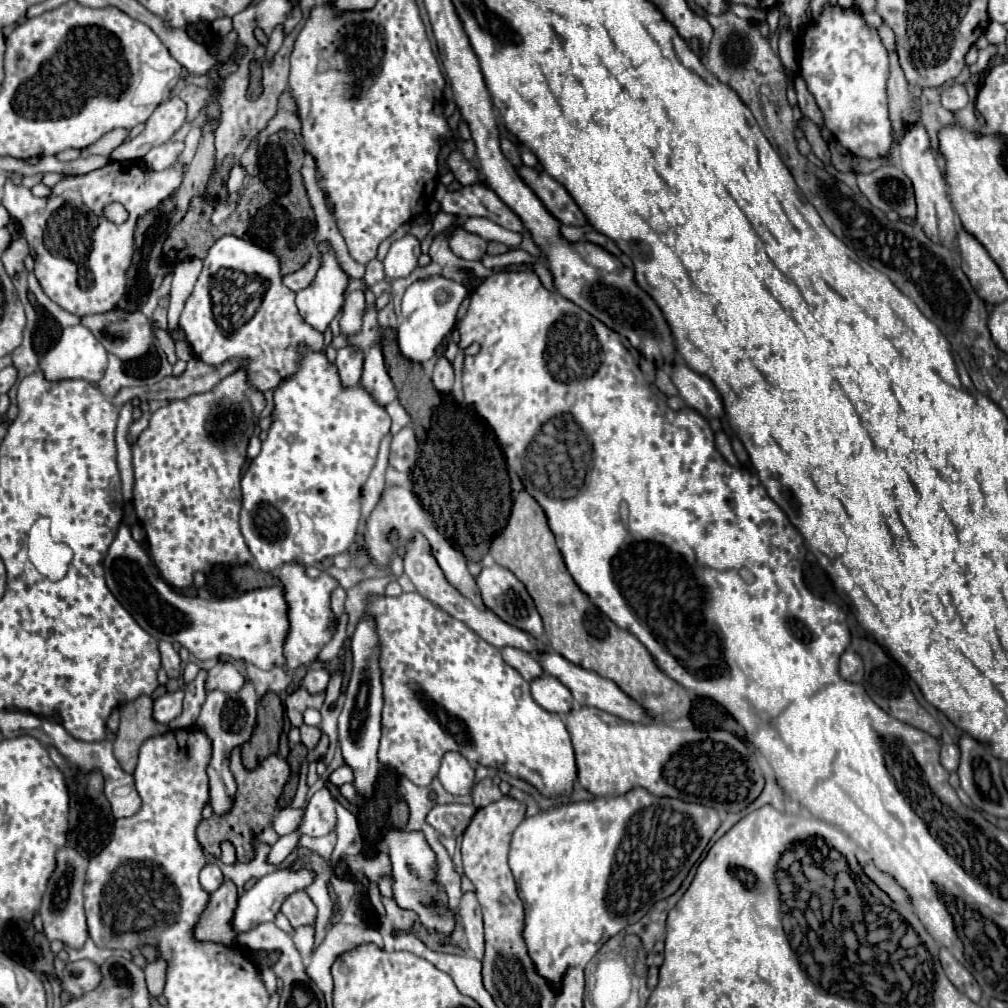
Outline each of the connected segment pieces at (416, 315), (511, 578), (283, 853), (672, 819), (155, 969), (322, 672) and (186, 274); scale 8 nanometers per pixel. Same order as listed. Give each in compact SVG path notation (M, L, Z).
M431 276L425 280L413 282L403 296L401 324L397 328L399 348L401 348L403 356L407 356L409 360L419 360L419 364L433 358L435 348L443 342L445 334L451 332L451 328L455 324L457 308L465 296L467 296L467 288L463 284L443 278L443 276Z
M493 564L489 568L483 566L483 570L475 578L475 582L479 586L483 604L487 608L491 608L501 620L507 620L507 624L515 624L517 628L523 628L525 632L535 632L535 636L543 636L543 622L541 622L541 616L539 616L535 604L533 604L533 598L529 596L525 586L517 580L517 576L511 570L499 566L499 564Z
M297 832L279 838L277 844L271 848L271 852L267 856L267 864L281 864L287 858L287 854L297 846L297 842L299 842L299 834Z
M641 786L631 788L629 792L625 792L621 796L597 796L589 802L581 800L581 802L571 802L571 804L559 804L553 810L539 812L535 816L525 818L513 834L511 852L509 852L509 866L511 866L511 872L515 876L519 896L525 904L525 934L523 936L525 936L525 942L527 942L527 948L529 948L529 956L535 960L539 974L543 978L547 978L553 986L559 986L563 972L567 972L567 968L571 968L571 964L583 964L585 966L611 936L623 932L629 924L641 920L647 914L647 910L651 908L653 902L671 896L681 886L681 882L685 880L691 866L699 860L701 852L705 850L707 842L711 840L711 836L715 834L717 828L719 828L719 814L713 808L707 808L703 804L689 804L689 802L683 802L683 800L677 800L677 798L653 796Z
M157 958L155 962L149 962L145 966L145 978L147 978L147 988L153 996L159 996L165 986L165 972L167 972L167 962L163 958Z
M327 666L319 668L319 674L315 672L307 672L307 676L303 678L301 686L307 688L311 694L317 694L317 692L323 692L327 688L327 682L329 682L329 676L331 676L331 670Z
M187 258L173 270L173 286L171 286L171 304L167 308L167 332L171 334L177 328L179 314L183 310L183 304L187 296L191 294L191 288L195 286L199 272L203 268L203 262L199 258Z

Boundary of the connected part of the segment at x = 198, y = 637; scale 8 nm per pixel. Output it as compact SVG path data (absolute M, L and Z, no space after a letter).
M121 524L109 552L105 558L105 580L113 596L121 602L121 606L135 618L135 622L149 632L157 640L165 642L179 642L185 646L197 660L211 660L217 656L231 656L235 660L247 660L261 670L271 670L275 666L285 666L283 646L289 634L289 616L287 616L287 602L283 594L283 586L273 588L255 588L243 592L231 600L205 600L199 596L183 596L175 592L163 578L159 578L159 570L151 562L149 554L133 540L131 530L127 524Z

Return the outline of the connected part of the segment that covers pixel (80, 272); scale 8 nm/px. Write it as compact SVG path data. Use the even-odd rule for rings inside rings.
M127 160L127 162L109 162L107 166L87 172L87 174L65 174L61 182L57 182L51 188L51 196L35 198L31 190L25 186L15 186L11 180L5 182L5 194L3 194L3 206L7 212L19 220L23 228L23 236L29 244L29 250L35 258L35 276L45 290L45 294L59 304L63 310L75 314L75 316L87 316L87 314L99 314L113 310L119 300L127 292L126 272L131 264L133 256L133 230L137 218L153 210L159 202L169 198L183 182L183 166L173 164L167 170L155 172L149 170L143 160ZM111 202L119 202L129 212L129 218L123 224L113 224L105 218L103 208ZM83 242L89 242L85 248Z

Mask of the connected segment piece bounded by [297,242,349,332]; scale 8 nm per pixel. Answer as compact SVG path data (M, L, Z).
M329 242L317 244L317 252L321 266L315 280L297 292L297 308L313 328L319 328L319 332L323 332L343 308L343 294L347 290L349 276L339 266Z

